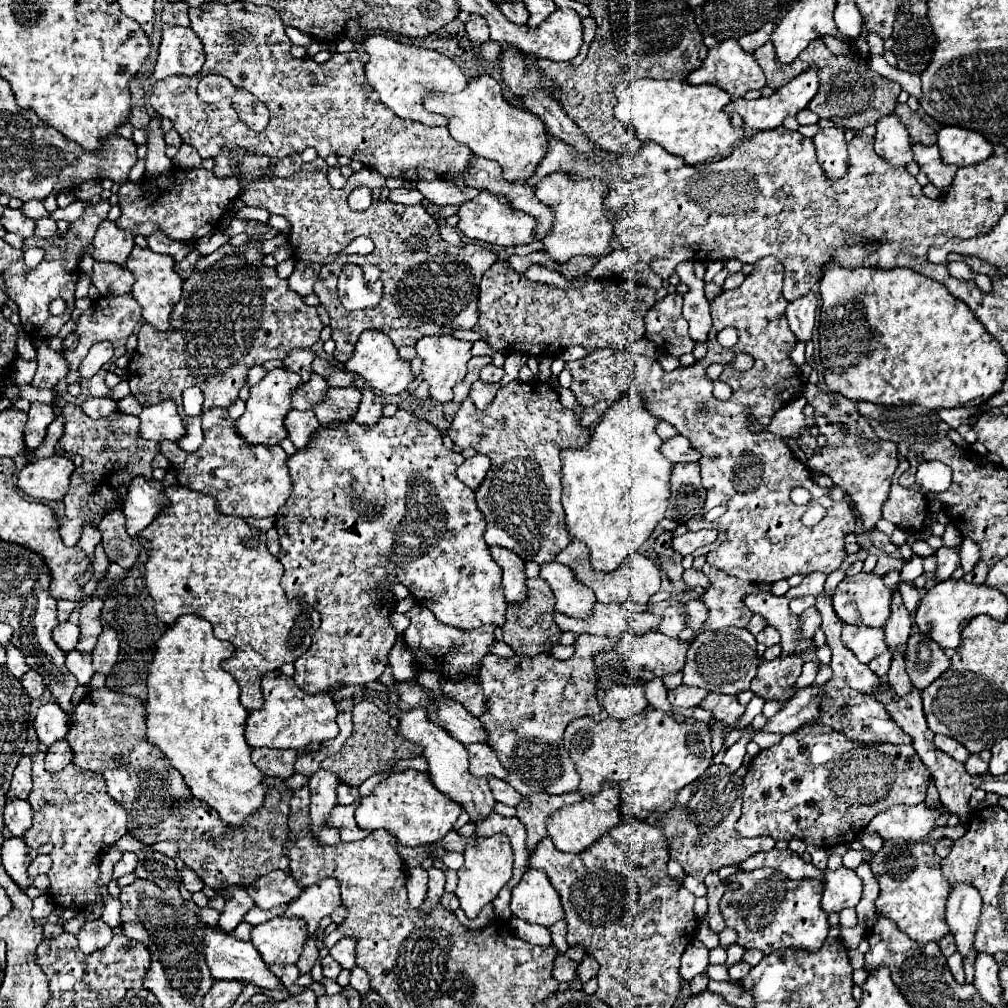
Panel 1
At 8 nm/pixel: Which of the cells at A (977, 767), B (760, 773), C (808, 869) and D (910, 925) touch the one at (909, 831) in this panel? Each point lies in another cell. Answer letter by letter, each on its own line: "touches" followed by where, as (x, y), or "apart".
A: apart
B: touches (888, 808)
C: apart
D: touches (905, 840)

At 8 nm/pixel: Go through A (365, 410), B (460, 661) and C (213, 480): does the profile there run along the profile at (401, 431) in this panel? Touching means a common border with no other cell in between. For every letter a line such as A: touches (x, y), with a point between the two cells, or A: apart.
A: touches (366, 424)
B: touches (452, 625)
C: touches (290, 485)

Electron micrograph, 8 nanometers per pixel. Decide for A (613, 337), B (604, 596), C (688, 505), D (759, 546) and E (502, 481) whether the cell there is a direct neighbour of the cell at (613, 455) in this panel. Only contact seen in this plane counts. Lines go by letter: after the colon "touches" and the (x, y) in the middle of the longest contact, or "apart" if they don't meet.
A: apart
B: touches (596, 568)
C: touches (668, 490)
D: touches (643, 400)
E: touches (561, 483)

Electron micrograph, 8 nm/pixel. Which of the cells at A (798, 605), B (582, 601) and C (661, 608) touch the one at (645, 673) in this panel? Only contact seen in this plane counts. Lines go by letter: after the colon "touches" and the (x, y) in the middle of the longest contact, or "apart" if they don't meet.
A: apart
B: apart
C: touches (666, 634)

